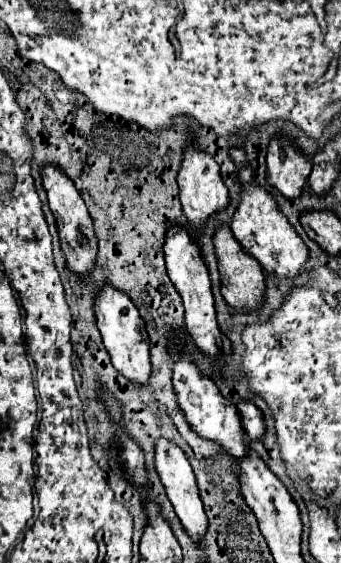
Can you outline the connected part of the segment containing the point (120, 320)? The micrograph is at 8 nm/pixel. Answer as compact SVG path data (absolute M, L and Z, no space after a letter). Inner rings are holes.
M104 286L104 290L96 298L96 322L102 334L104 346L112 358L116 370L126 378L140 386L148 386L152 378L152 364L150 364L150 338L132 300L112 286Z

